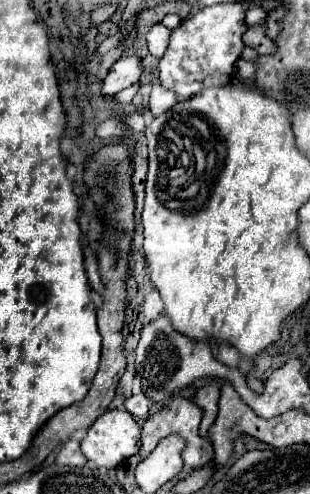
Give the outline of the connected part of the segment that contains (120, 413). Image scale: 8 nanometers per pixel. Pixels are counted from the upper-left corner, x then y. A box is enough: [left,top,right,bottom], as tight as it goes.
[81,410,141,468]

